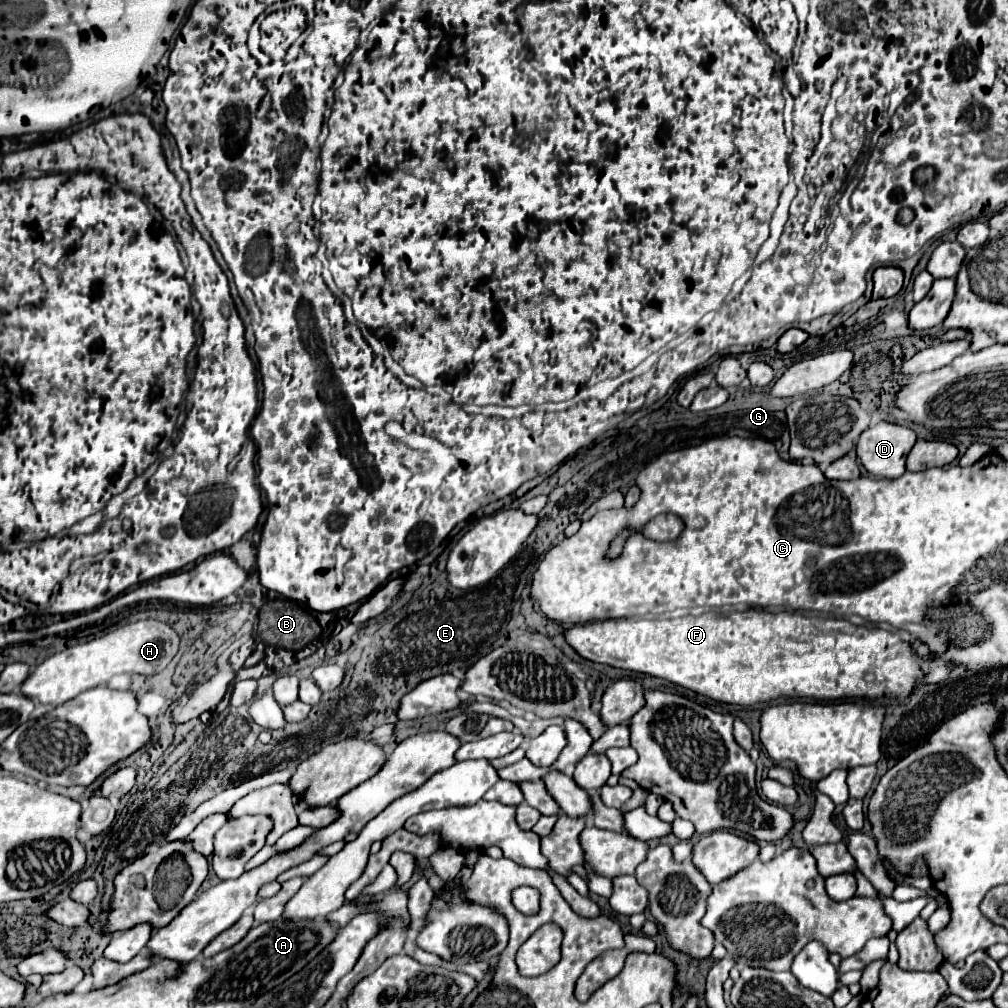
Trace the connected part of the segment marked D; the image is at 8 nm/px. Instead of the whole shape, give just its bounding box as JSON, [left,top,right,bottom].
[856,423,916,477]

